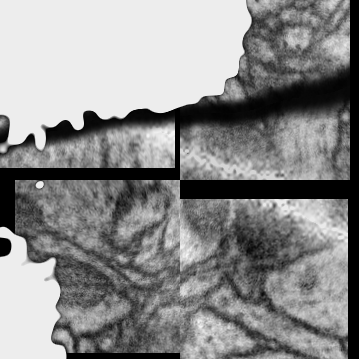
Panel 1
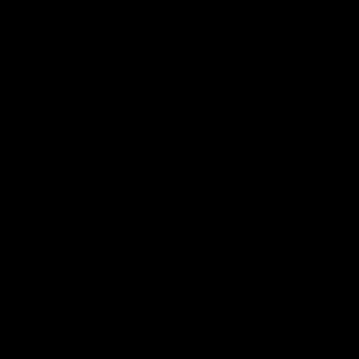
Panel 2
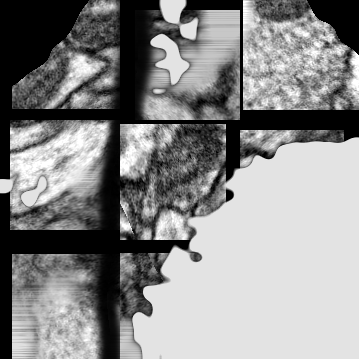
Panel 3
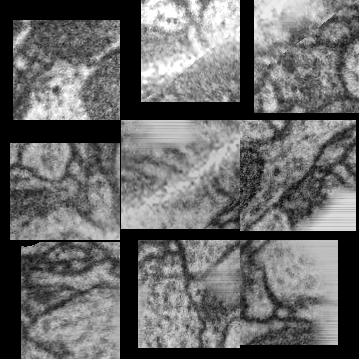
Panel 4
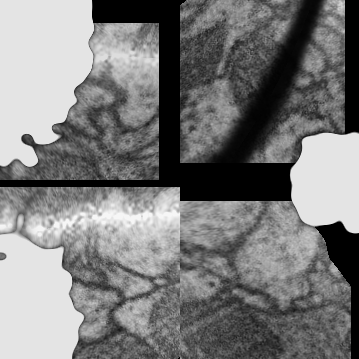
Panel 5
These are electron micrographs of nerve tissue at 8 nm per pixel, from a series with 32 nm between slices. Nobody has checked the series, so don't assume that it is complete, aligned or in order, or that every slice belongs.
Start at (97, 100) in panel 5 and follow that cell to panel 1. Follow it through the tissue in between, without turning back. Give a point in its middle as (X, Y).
(140, 216)

